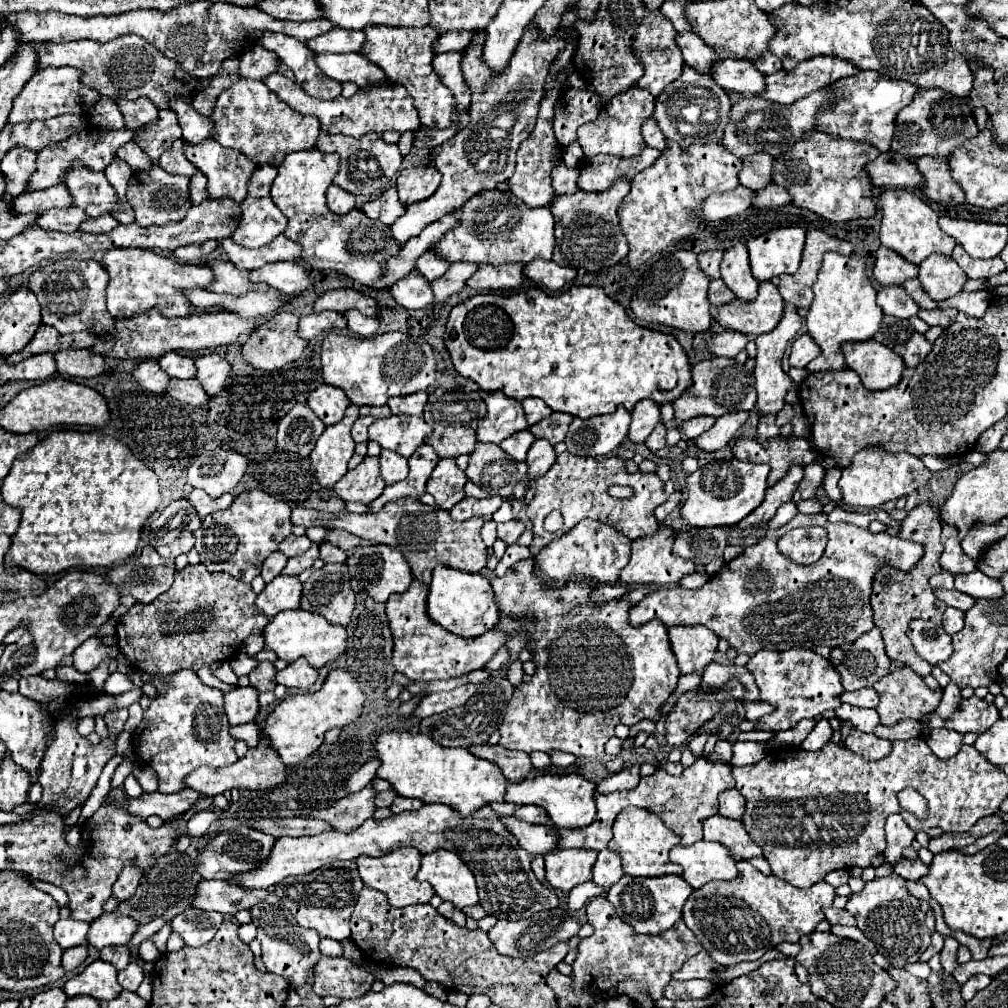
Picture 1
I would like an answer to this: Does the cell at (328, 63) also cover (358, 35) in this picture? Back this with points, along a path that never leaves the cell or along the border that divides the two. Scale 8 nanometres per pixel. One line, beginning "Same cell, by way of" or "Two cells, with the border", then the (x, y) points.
Two cells, with the border (316, 54), (328, 52), (338, 54), (352, 52), (361, 53)

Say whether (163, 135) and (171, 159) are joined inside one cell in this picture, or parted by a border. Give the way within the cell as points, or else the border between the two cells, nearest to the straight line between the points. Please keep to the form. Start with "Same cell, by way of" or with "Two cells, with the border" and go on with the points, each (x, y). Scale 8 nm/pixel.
Two cells, with the border (157, 163), (160, 159), (160, 156), (162, 156), (162, 154), (166, 150), (171, 149), (172, 144), (176, 140), (182, 139)

